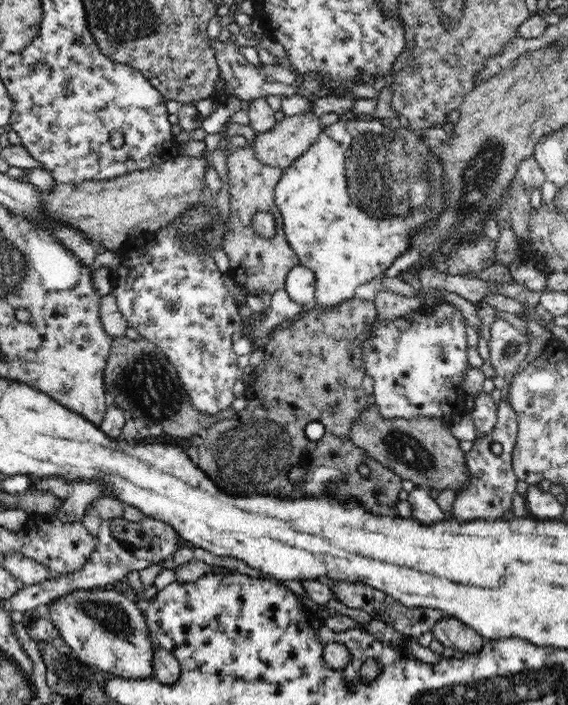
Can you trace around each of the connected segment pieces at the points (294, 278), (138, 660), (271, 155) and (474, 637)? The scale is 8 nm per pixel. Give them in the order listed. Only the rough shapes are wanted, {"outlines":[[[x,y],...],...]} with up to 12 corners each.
{"outlines":[[[302,264],[290,269],[284,290],[304,311],[315,304],[315,274]],[[114,590],[77,591],[44,615],[79,662],[153,678],[144,611]],[[313,112],[256,135],[256,157],[285,169],[318,140]],[[454,617],[430,631],[444,647],[476,654],[482,636]]]}

